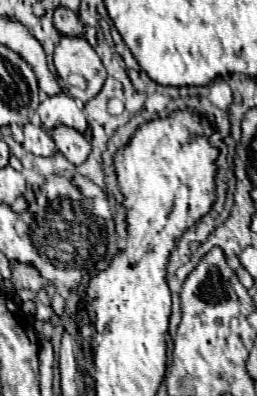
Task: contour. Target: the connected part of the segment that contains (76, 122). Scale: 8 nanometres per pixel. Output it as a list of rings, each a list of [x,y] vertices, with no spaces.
[[[59,92],[55,96],[43,98],[37,108],[37,114],[39,114],[45,130],[55,128],[59,124],[75,128],[77,132],[87,130],[87,120],[85,120],[81,108],[75,104],[75,100],[67,92]]]

